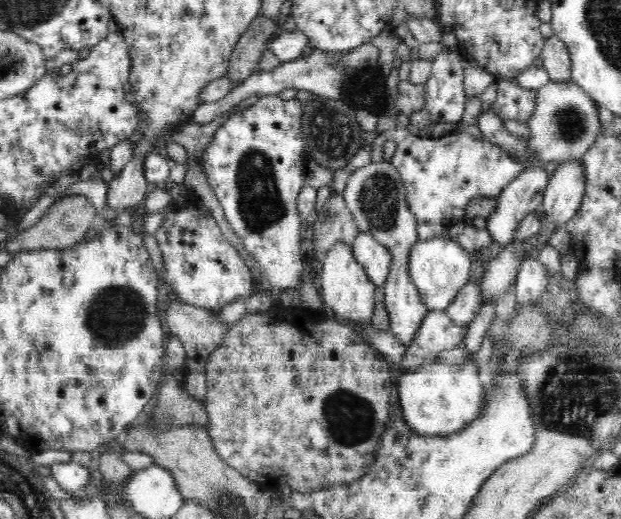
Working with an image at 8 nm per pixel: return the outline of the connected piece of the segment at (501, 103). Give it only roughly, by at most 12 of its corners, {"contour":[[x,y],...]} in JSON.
{"contour":[[513,77],[498,80],[497,118],[527,124],[536,108],[537,89]]}

